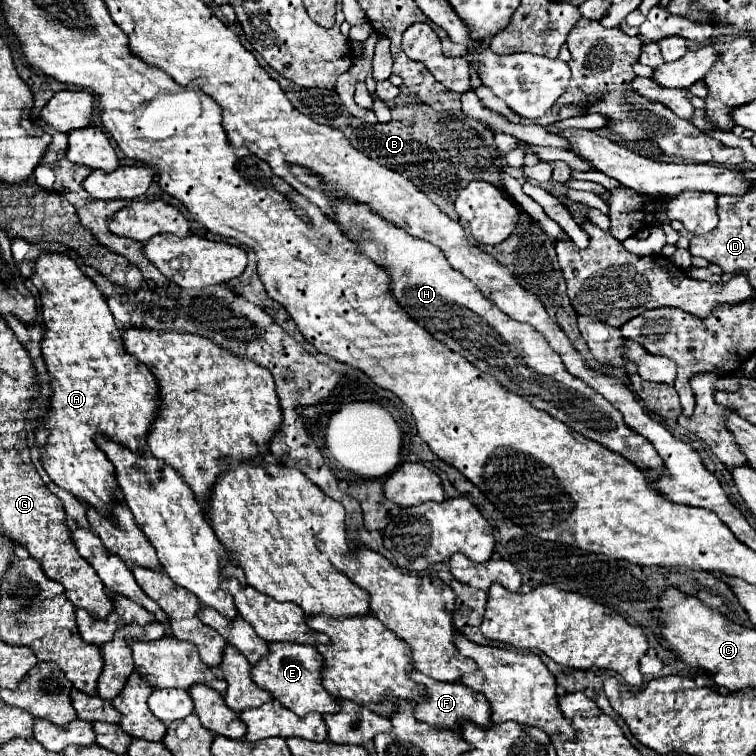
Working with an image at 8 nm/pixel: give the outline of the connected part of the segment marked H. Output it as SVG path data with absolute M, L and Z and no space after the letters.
M352 201L336 203L336 221L348 223L348 235L356 237L358 249L378 265L384 265L392 277L392 293L400 307L438 341L466 357L480 371L494 375L508 391L528 399L534 407L550 413L570 429L630 459L636 467L664 471L656 449L638 433L626 427L622 413L600 397L578 377L572 377L560 355L552 351L542 333L528 323L518 323L502 313L496 303L486 299L472 281L452 269L446 257L428 241L420 241L396 225L376 217L372 209Z

